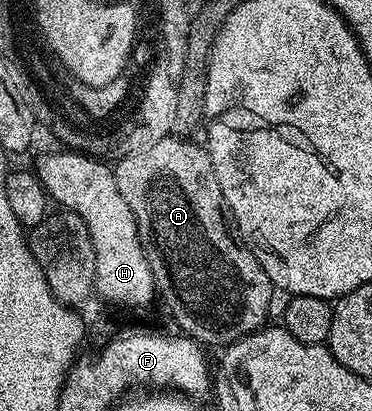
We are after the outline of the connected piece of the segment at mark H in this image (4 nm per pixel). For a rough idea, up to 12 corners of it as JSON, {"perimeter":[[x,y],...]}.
{"perimeter":[[72,150],[39,177],[97,242],[96,293],[117,306],[157,294],[137,221],[112,169]]}

